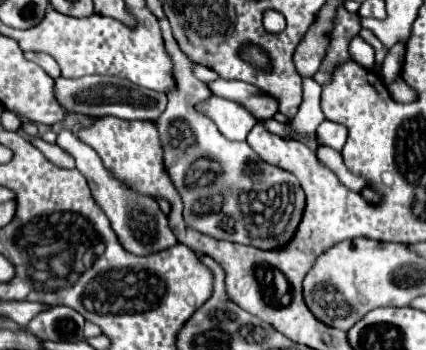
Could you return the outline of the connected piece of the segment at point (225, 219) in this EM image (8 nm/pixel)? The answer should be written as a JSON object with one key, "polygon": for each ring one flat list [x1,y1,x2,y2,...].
{"polygon":[[160,19,160,27,166,49,174,61,176,87,168,93,168,107,156,119,156,125,166,151,166,169,184,201,184,221,190,223,192,229,216,239,252,245,264,251,282,249,294,239,306,207,306,195,298,179,280,167,264,163,246,141,226,139,212,119,194,109,198,103,210,99,212,91,194,77,194,63,176,43,168,19]]}

